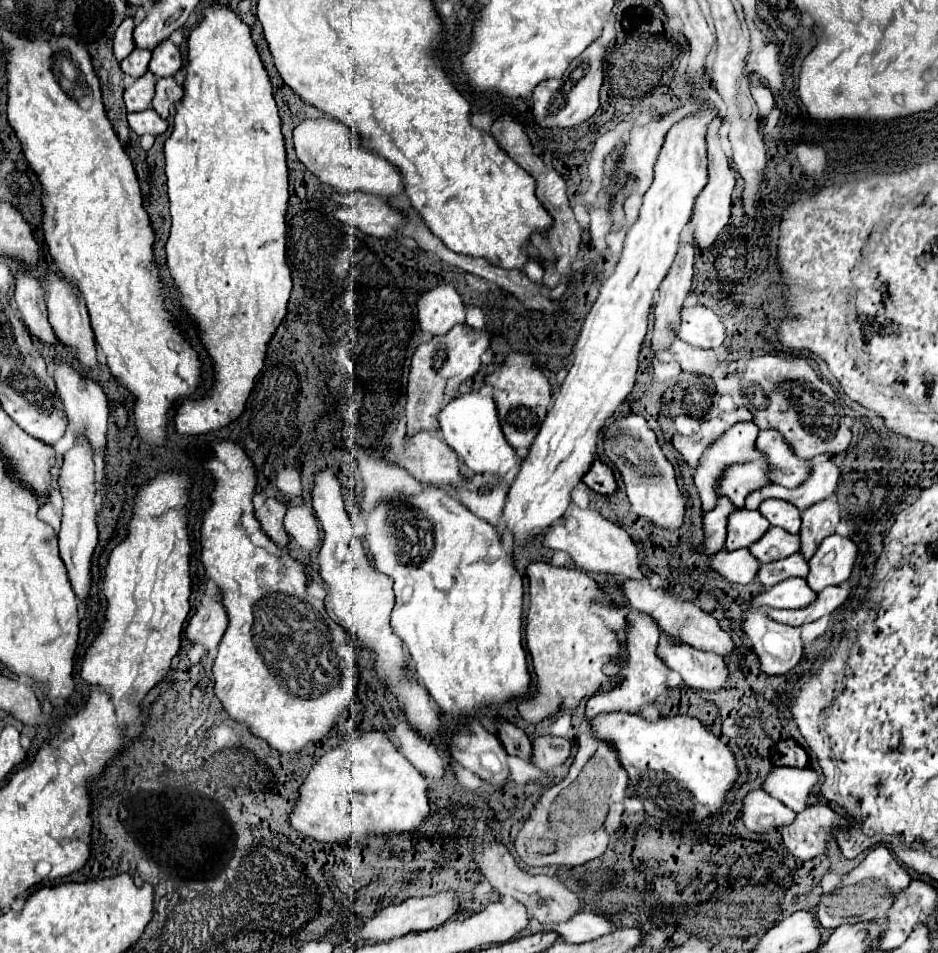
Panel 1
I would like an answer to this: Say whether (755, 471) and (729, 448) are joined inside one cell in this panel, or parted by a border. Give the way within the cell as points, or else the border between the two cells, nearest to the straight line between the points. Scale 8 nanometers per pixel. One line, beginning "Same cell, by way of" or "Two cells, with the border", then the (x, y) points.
Two cells, with the border (719, 497), (719, 477), (723, 474), (723, 471), (727, 470), (727, 467), (735, 466), (735, 463), (746, 463), (764, 459)

